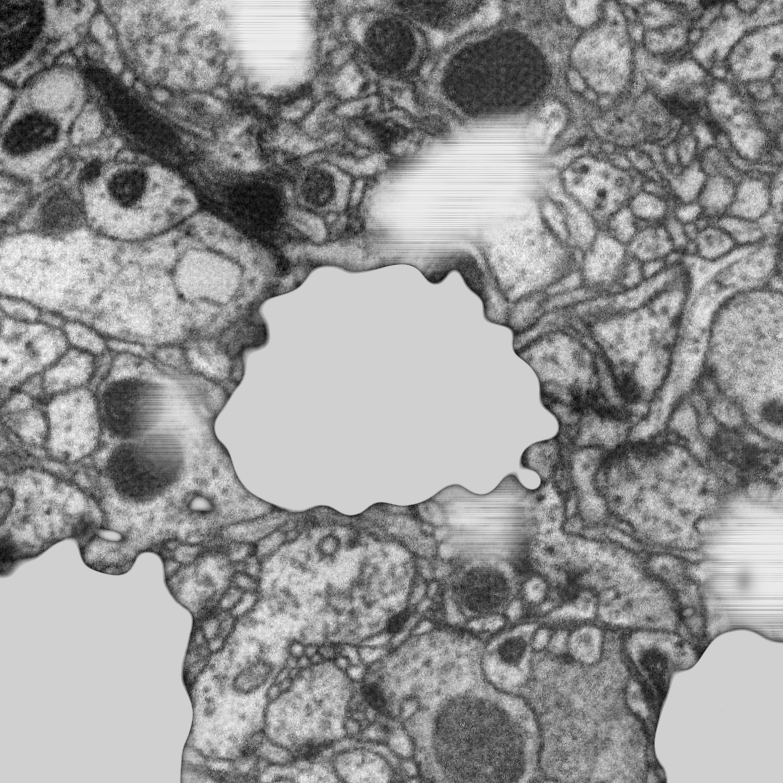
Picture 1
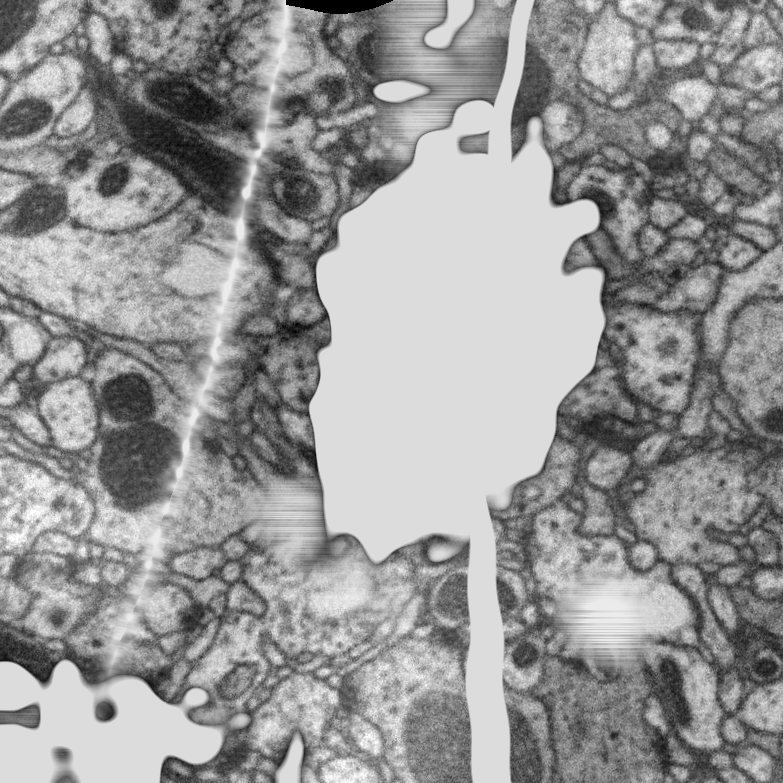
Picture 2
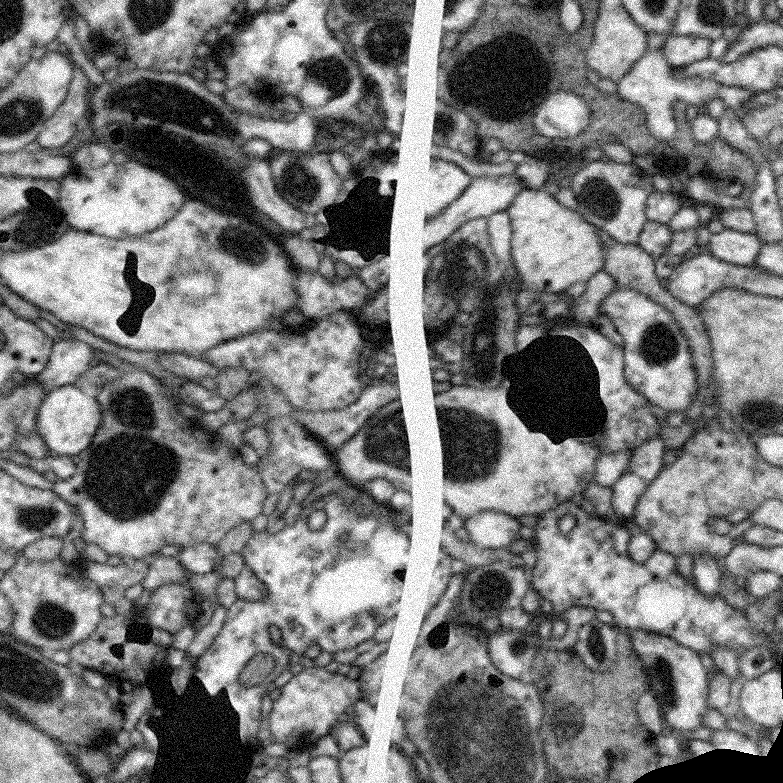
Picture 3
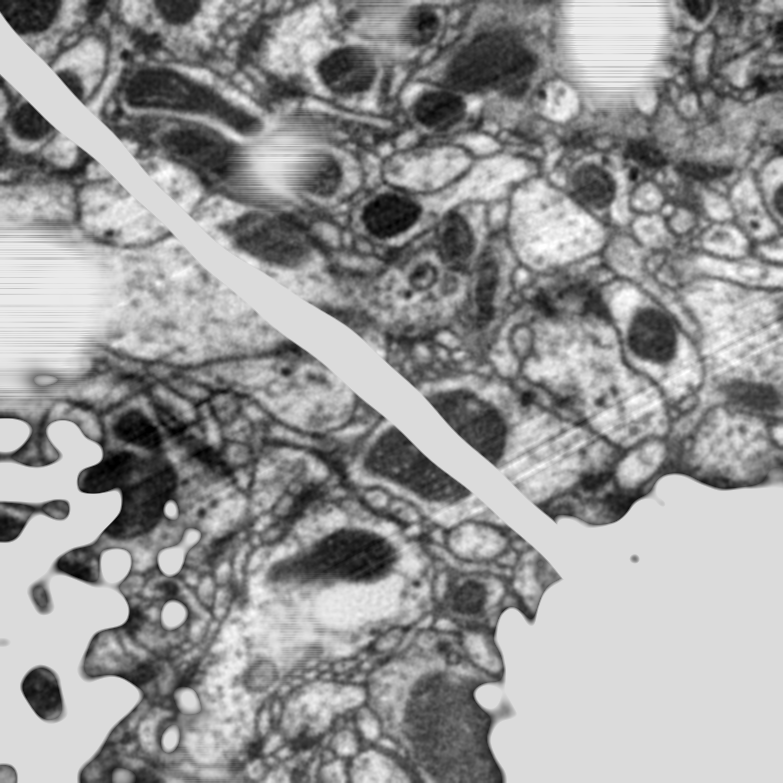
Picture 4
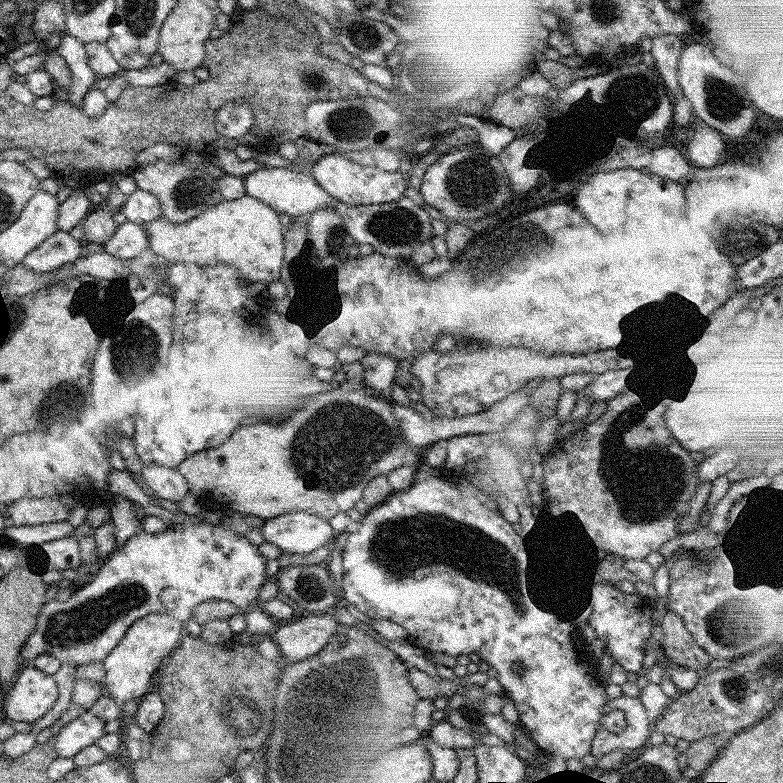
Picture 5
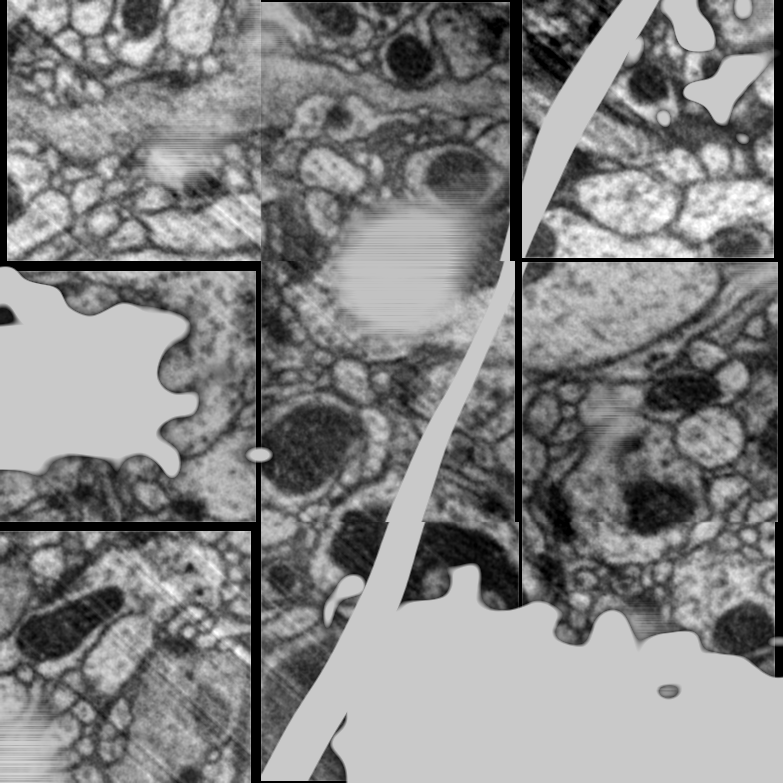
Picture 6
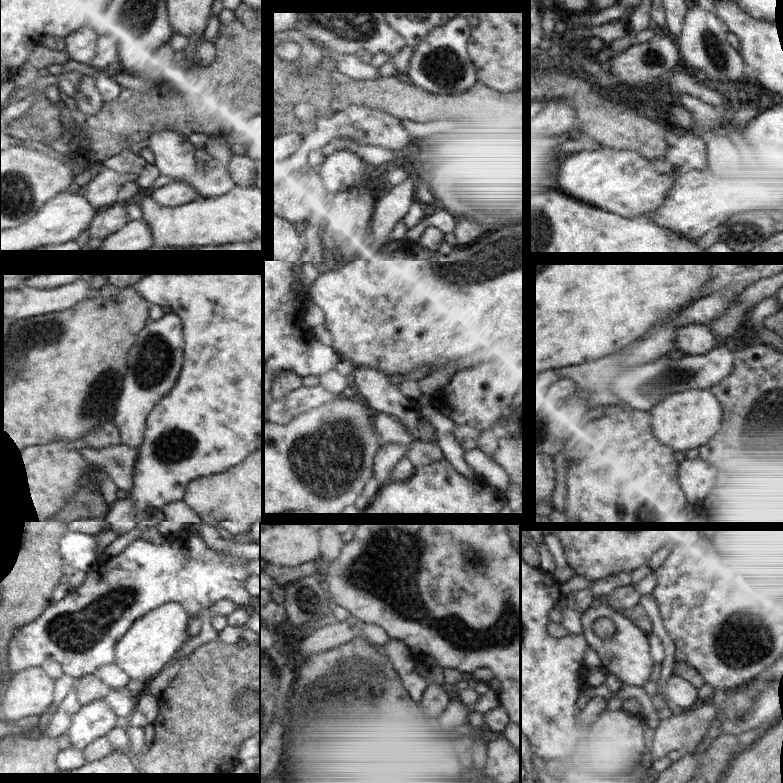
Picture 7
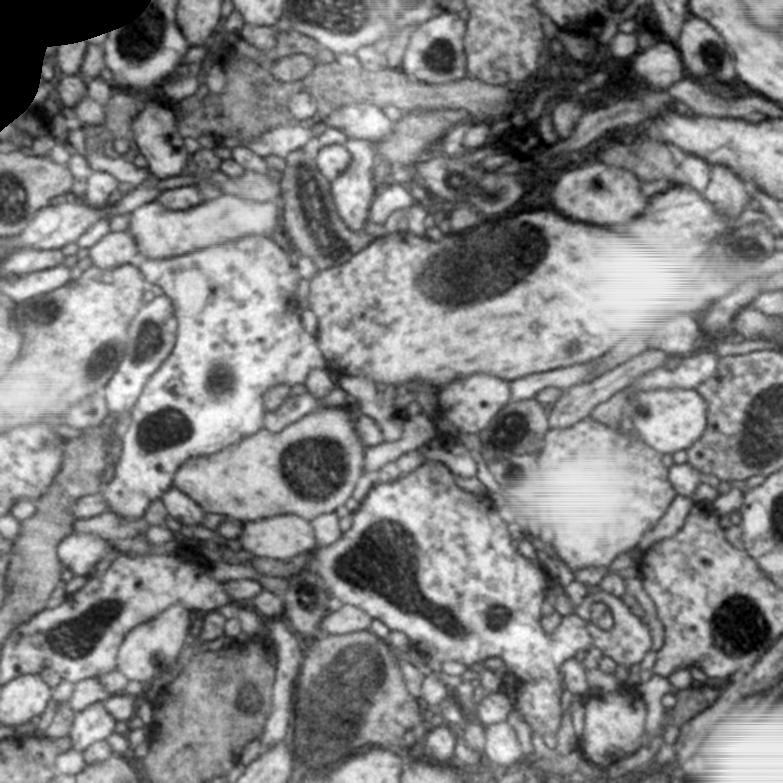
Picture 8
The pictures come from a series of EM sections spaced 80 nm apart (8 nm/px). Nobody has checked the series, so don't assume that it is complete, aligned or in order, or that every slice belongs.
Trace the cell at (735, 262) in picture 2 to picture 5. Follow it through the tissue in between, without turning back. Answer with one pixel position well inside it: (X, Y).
(59, 249)

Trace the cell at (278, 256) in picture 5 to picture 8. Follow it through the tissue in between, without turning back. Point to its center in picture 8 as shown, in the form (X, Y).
(161, 234)

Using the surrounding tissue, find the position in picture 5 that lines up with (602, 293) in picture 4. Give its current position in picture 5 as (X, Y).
(184, 305)

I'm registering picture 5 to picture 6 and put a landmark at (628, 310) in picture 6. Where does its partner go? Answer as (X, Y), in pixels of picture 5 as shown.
(629, 302)

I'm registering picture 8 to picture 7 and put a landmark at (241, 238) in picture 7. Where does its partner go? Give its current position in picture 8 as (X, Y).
(233, 244)

